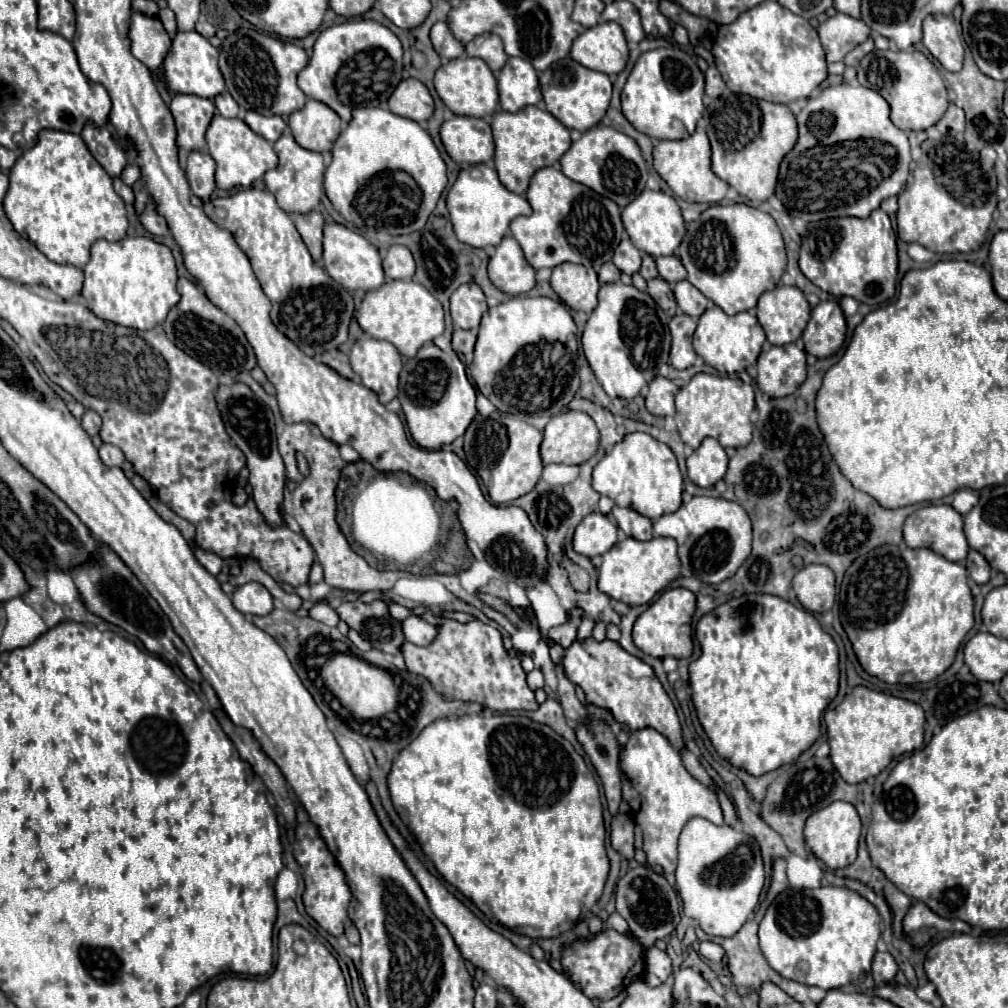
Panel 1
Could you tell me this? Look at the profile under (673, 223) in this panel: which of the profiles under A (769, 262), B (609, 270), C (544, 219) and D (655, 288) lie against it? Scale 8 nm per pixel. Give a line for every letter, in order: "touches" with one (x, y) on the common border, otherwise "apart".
A: touches (682, 238)
B: apart
C: touches (621, 221)
D: apart

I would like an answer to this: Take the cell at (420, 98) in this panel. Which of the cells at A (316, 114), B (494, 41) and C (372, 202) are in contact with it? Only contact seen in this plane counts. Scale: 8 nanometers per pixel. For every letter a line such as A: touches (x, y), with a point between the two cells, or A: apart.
A: apart
B: apart
C: touches (403, 116)

